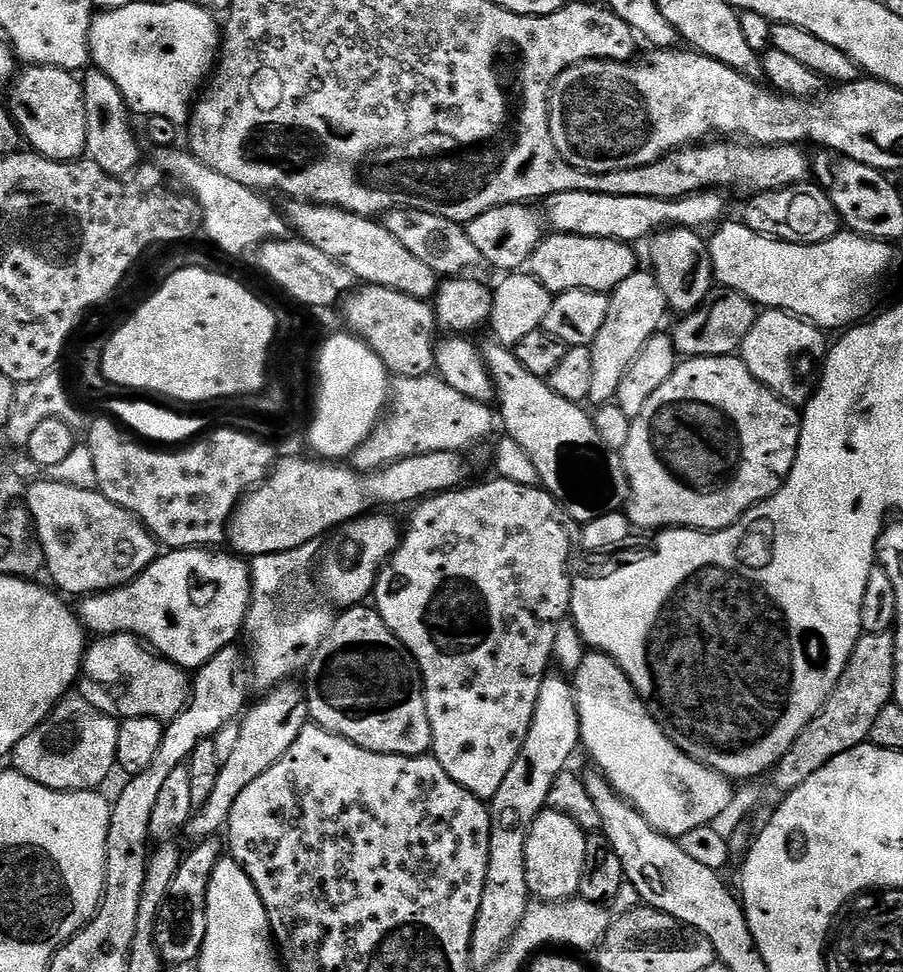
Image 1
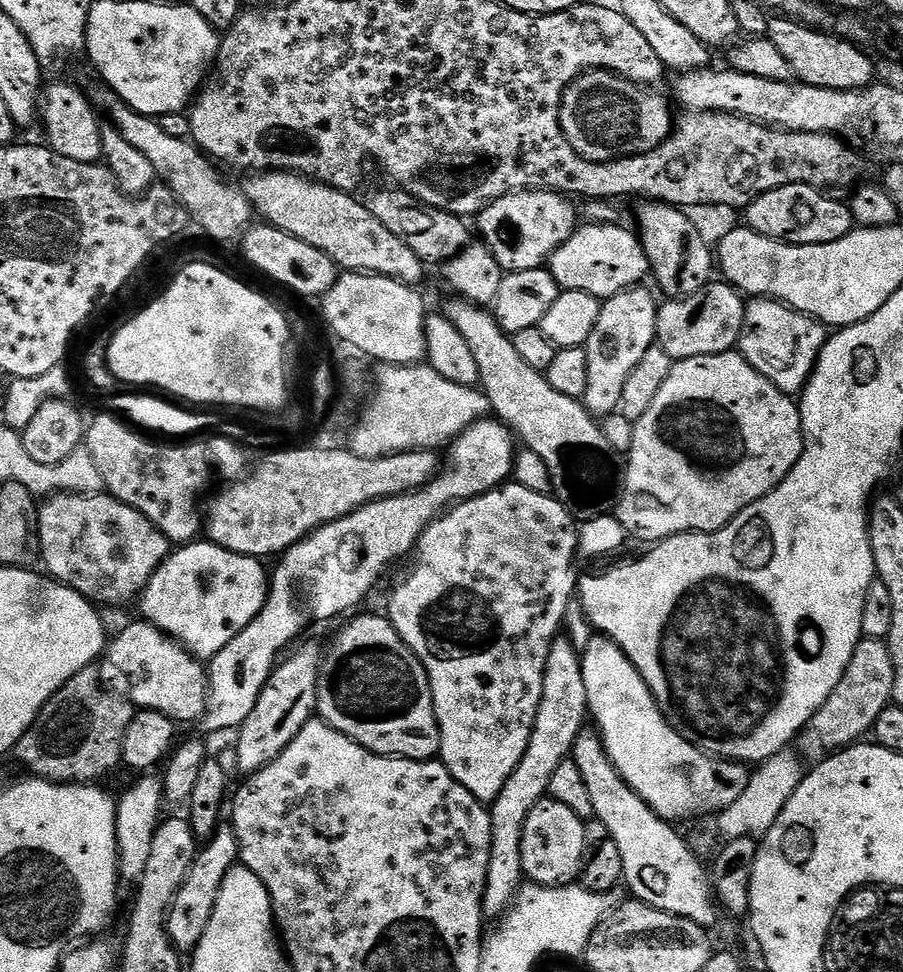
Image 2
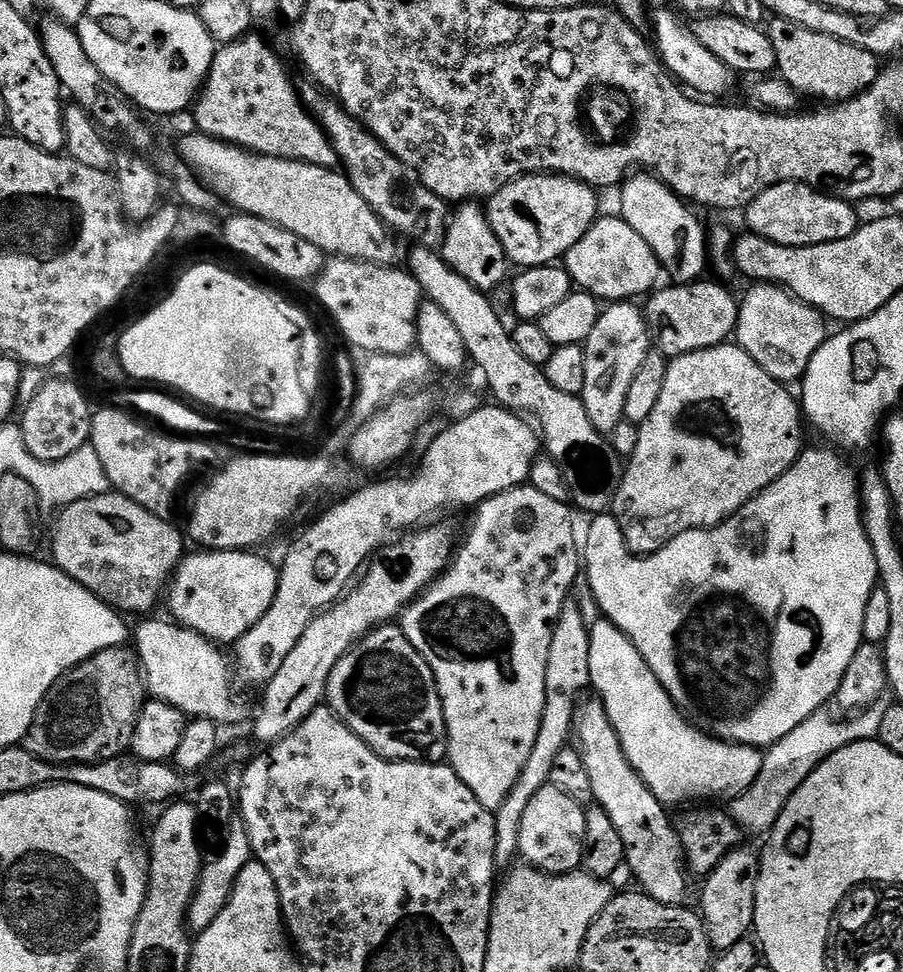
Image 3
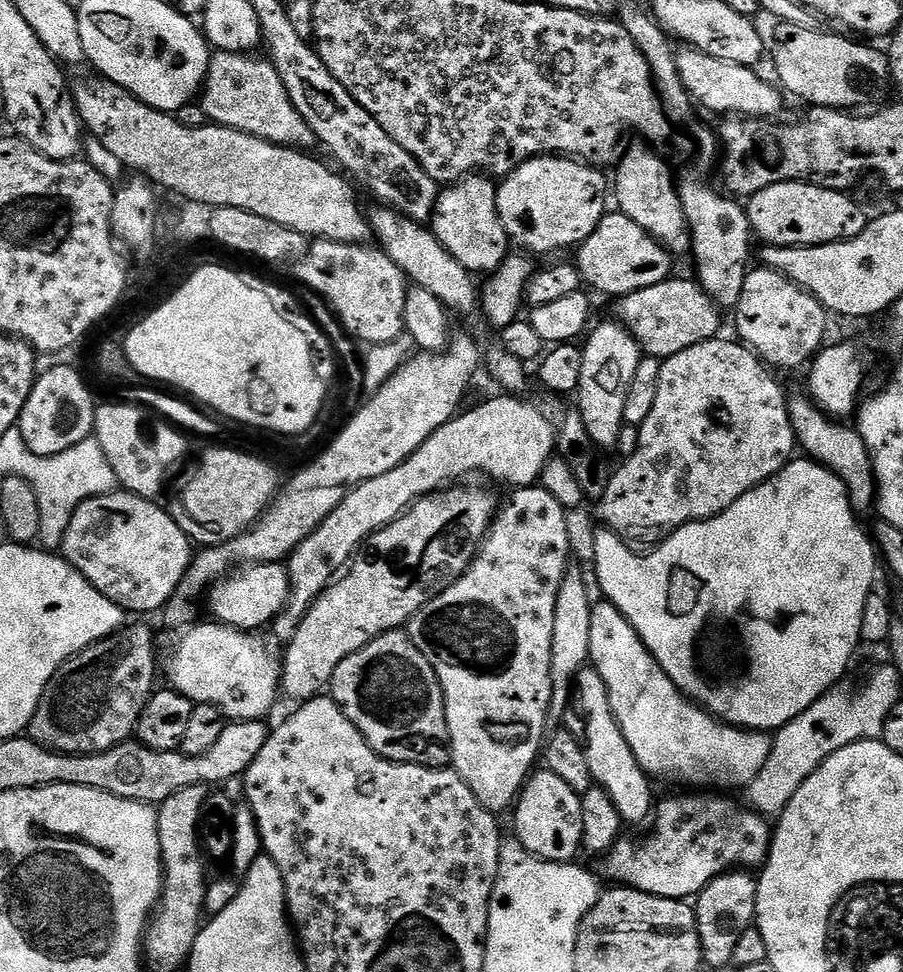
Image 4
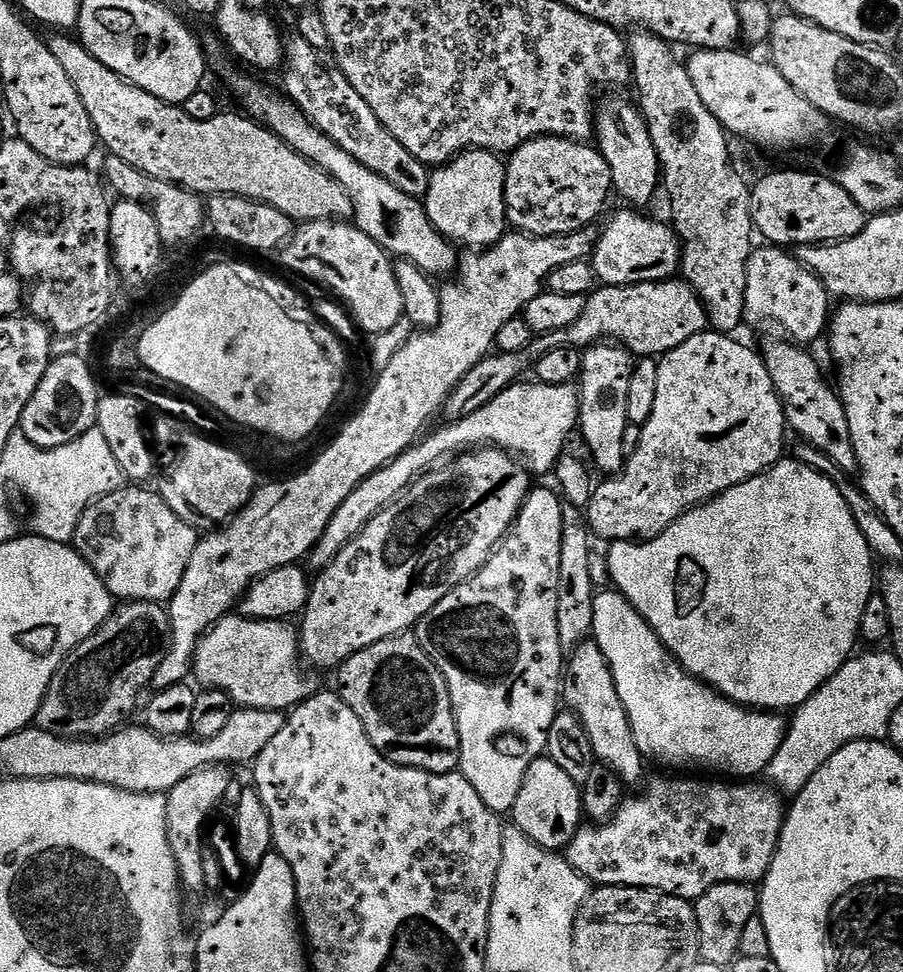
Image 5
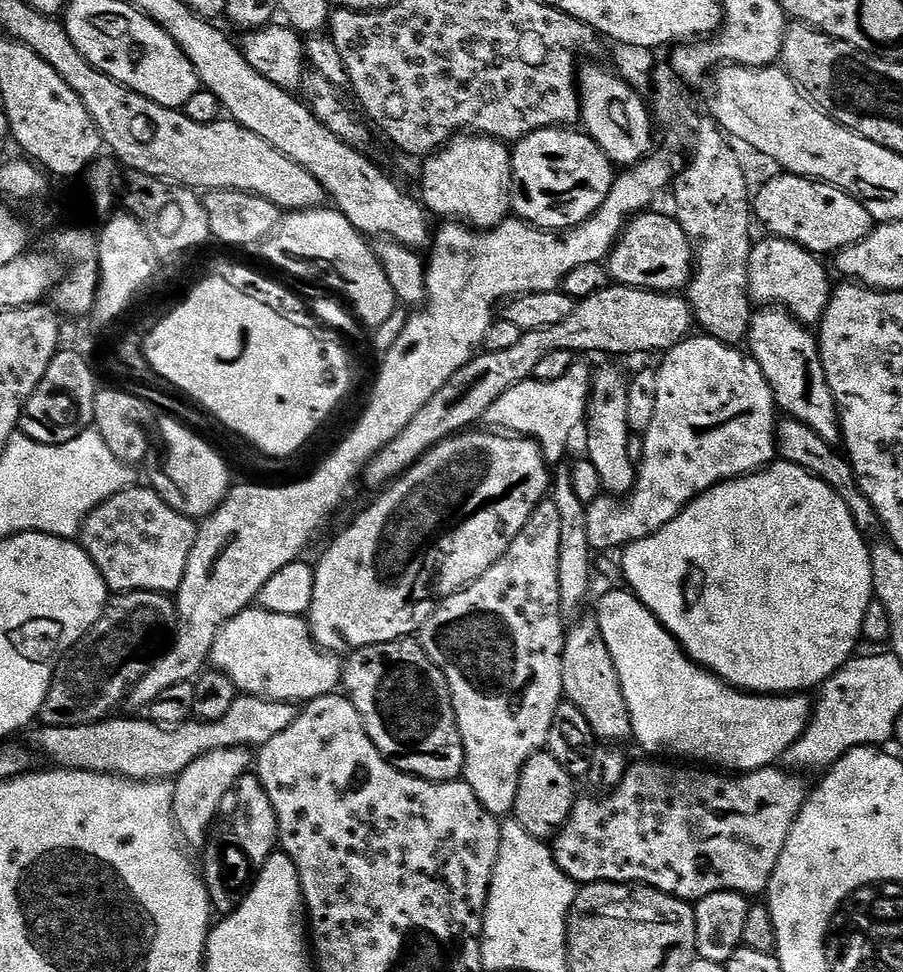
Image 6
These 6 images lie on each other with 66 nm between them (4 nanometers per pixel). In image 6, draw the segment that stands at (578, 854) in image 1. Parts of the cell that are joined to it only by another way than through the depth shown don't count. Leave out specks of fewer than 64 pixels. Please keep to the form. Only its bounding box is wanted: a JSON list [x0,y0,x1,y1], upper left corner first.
[511,750,578,842]

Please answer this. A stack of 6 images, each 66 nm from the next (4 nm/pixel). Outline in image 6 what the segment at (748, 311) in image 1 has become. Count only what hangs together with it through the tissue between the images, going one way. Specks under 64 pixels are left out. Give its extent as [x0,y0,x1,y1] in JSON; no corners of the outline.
[363,286,693,490]

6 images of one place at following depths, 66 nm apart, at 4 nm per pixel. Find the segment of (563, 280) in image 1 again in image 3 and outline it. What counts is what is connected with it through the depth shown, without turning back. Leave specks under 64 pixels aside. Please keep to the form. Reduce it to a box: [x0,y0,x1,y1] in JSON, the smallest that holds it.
[562,214,662,302]

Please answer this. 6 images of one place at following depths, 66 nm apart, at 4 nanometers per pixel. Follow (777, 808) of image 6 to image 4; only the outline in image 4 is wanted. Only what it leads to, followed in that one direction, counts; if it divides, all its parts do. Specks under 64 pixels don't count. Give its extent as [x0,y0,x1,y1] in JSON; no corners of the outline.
[599,794,774,901]

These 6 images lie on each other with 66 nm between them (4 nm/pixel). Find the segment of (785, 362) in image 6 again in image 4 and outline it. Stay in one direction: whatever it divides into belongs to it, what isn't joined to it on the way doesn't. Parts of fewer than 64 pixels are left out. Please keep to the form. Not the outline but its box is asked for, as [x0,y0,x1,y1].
[788,394,876,518]

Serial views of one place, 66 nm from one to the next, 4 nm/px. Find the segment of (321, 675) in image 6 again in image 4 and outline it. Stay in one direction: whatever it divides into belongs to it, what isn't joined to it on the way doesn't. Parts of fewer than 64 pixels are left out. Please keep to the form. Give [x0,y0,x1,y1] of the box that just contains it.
[168,623,282,721]

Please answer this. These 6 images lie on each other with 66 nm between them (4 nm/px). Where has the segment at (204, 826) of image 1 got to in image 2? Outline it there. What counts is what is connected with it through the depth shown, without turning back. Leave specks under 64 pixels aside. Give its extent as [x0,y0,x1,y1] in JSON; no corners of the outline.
[236,644,322,774]

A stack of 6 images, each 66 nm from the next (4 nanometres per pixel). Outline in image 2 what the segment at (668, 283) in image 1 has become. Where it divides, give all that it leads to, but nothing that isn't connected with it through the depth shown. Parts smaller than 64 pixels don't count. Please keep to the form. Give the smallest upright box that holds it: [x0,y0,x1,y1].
[636,200,714,300]

